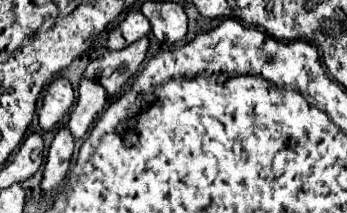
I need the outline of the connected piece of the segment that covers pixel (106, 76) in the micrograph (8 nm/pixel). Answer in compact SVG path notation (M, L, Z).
M140 38L128 48L122 48L118 52L106 52L86 66L84 76L90 80L96 78L106 90L106 96L114 98L114 94L118 94L124 88L130 76L138 72L142 60L146 58L146 50L148 38Z

